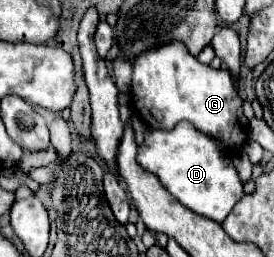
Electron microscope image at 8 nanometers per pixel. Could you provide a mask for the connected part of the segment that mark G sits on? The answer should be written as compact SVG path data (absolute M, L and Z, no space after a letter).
M169 41L135 57L131 81L133 109L145 127L169 131L177 123L189 121L199 131L221 139L235 151L247 141L249 125L241 109L243 99L231 81L231 73L225 73L225 69L213 69L195 55L189 55L183 41Z

